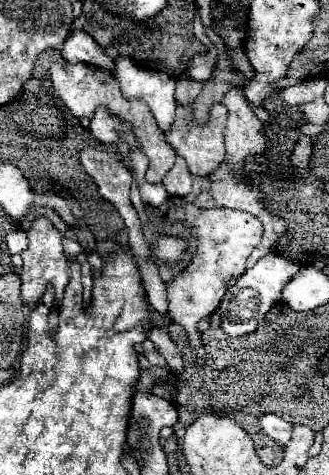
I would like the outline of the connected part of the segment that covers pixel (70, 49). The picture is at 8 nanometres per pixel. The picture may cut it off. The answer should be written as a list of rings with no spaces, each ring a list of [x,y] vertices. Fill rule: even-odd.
[[[72,31],[62,49],[60,49],[62,57],[70,64],[86,63],[95,67],[109,70],[111,73],[115,73],[114,61],[105,55],[102,49],[98,49],[98,45],[94,43],[94,39],[84,33],[84,31]]]

